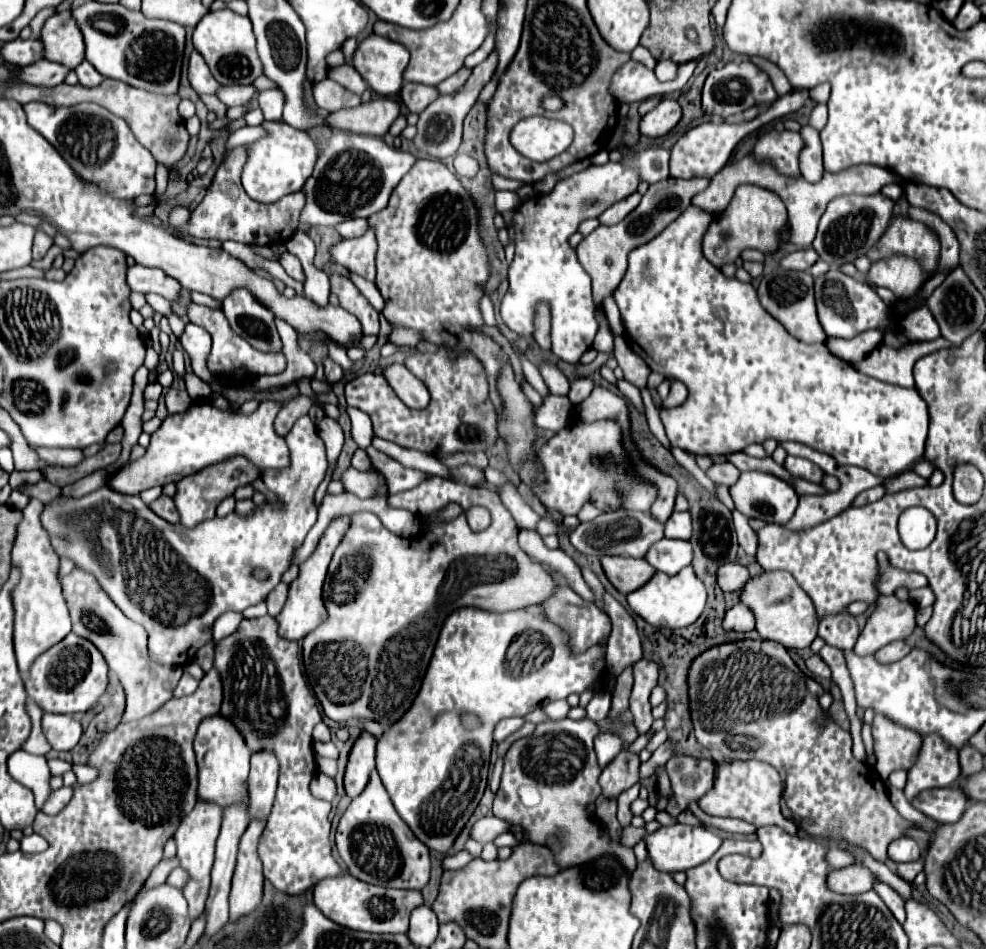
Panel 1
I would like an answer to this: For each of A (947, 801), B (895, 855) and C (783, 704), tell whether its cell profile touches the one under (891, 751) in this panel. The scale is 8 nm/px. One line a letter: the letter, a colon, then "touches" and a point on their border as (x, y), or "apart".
A: apart
B: apart
C: touches (878, 774)

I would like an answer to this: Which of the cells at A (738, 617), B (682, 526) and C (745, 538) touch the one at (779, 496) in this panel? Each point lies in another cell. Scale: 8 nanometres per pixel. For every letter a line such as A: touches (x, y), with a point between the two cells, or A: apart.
A: apart
B: apart
C: touches (742, 513)

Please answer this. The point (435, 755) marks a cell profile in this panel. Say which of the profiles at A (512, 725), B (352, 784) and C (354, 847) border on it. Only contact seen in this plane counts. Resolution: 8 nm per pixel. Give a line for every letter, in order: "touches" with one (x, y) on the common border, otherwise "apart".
A: touches (501, 720)
B: touches (376, 754)
C: touches (399, 814)

